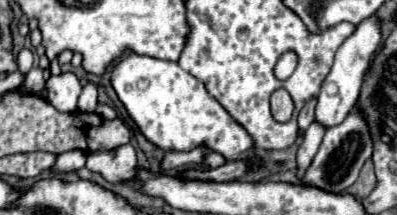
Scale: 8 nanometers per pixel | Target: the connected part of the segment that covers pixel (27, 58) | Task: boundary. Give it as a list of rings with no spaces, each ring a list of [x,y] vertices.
[[[21,50],[19,56],[17,56],[17,66],[19,66],[19,72],[23,76],[27,76],[27,72],[31,70],[33,66],[33,52],[31,50]]]

